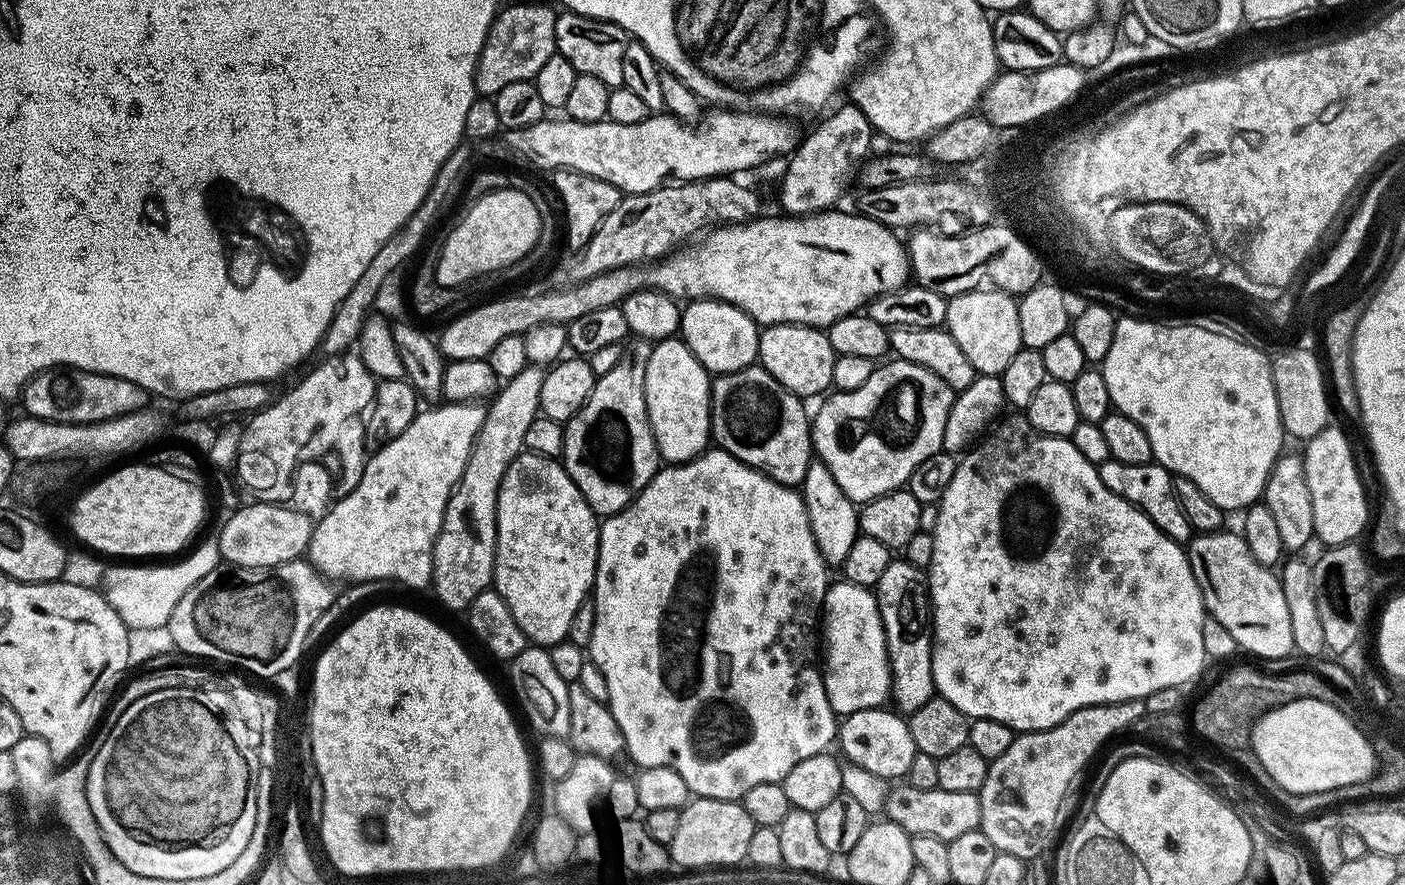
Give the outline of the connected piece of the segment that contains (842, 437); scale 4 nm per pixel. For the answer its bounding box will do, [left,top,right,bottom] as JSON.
[810,358,954,506]

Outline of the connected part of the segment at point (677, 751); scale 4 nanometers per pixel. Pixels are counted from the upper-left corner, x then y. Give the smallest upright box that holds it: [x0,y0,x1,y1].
[587,446,838,802]

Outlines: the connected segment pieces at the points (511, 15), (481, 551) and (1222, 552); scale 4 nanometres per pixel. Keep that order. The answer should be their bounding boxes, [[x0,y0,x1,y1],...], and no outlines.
[[476,4,557,96],[431,364,544,613],[1186,530,1293,660]]

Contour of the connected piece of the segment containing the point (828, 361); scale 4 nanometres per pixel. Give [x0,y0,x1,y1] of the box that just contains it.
[758,324,836,398]

